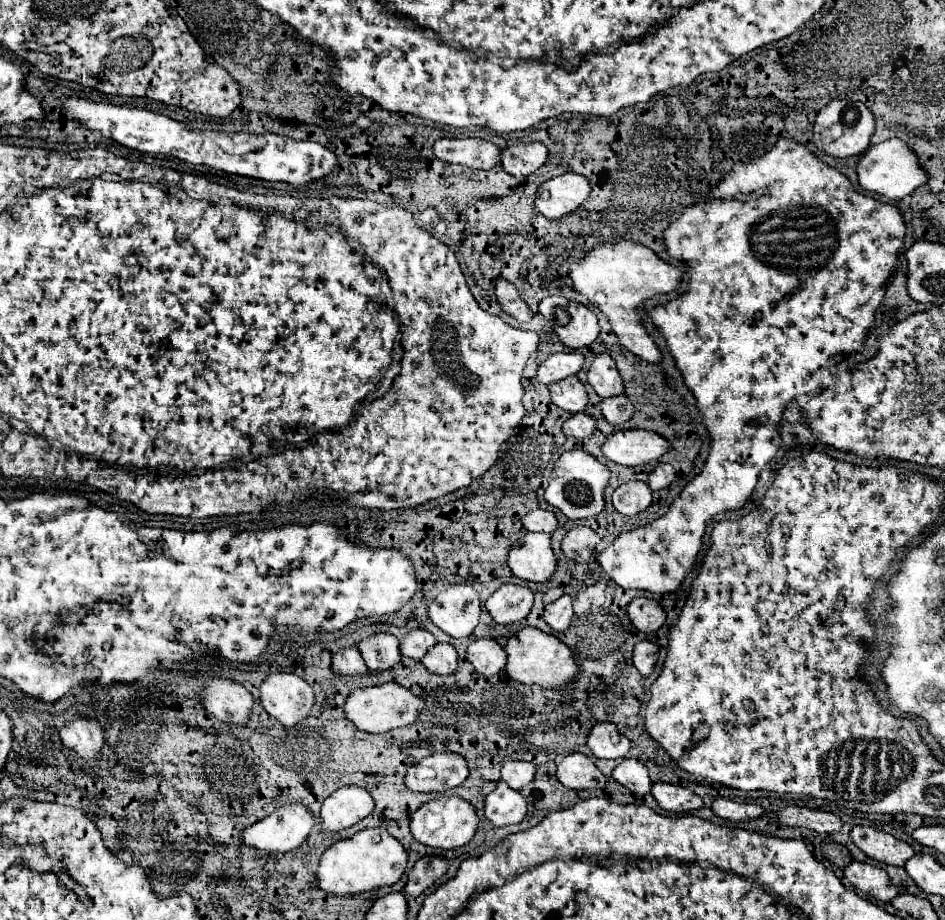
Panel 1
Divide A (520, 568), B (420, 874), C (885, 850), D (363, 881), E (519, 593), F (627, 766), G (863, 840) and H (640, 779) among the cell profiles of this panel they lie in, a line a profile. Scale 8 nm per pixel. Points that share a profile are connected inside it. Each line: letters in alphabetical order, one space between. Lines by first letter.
A
B
C G
D
E
F H

